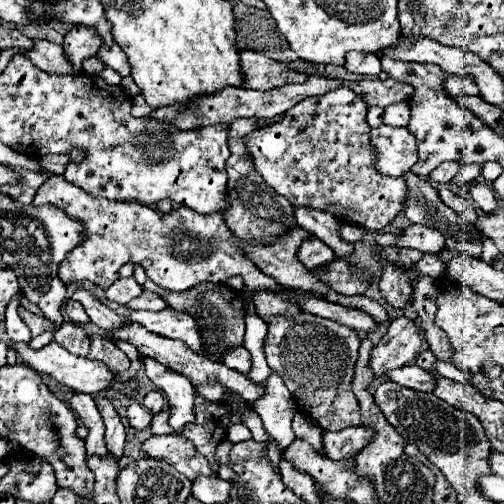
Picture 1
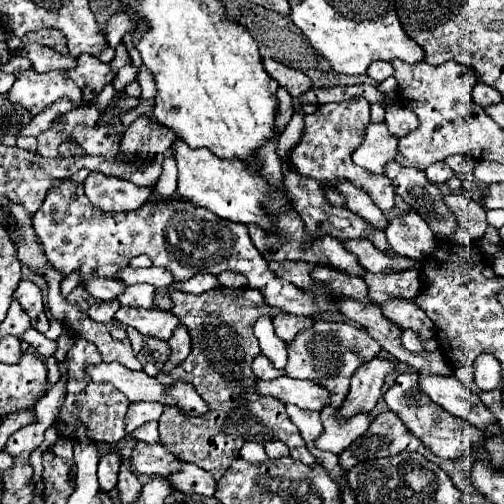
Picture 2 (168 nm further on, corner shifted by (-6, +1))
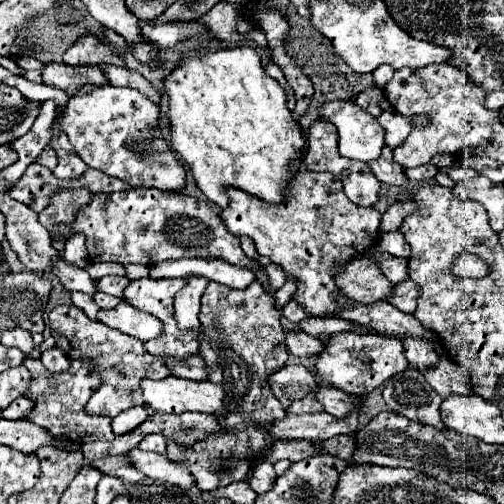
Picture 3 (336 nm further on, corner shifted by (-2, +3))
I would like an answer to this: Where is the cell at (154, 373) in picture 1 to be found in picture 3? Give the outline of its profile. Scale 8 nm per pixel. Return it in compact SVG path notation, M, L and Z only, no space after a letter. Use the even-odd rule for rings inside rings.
M198 275L186 277L186 285L178 291L174 301L174 309L176 309L174 317L178 321L178 327L194 329L200 325L198 311L200 311L200 297L202 291L206 289L206 283L210 283L206 277L198 277Z

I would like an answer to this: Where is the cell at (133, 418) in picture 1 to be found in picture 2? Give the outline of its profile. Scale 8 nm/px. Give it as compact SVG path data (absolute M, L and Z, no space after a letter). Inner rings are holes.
M150 421L150 423L140 425L132 435L134 435L138 441L146 441L146 443L156 443L156 441L160 441L160 439L158 439L158 421Z

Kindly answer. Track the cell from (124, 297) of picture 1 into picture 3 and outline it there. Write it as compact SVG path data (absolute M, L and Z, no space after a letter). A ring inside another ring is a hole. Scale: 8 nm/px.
M54 259L52 261L52 273L60 279L60 283L68 289L68 291L82 291L82 293L90 293L94 295L94 279L90 275L86 275L84 269L76 267L76 265L68 265L62 259Z

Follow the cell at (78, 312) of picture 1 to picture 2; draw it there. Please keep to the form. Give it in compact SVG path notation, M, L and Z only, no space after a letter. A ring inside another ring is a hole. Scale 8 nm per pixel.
M108 301L108 303L100 303L100 305L92 305L88 309L88 317L98 321L98 323L108 323L114 319L114 313L118 311L118 301Z

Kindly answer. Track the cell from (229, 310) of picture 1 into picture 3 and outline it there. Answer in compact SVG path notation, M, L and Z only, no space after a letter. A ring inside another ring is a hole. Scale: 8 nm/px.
M210 281L202 295L200 323L204 327L200 335L200 355L206 361L208 379L222 385L226 391L230 413L218 417L218 421L222 427L230 427L230 435L218 435L206 443L194 443L194 449L178 449L176 443L168 441L168 459L184 465L194 475L200 491L212 491L234 479L246 479L246 471L238 471L238 475L214 475L214 465L228 465L228 459L234 455L254 455L254 451L262 451L266 443L274 441L266 431L262 431L262 423L270 423L270 419L278 419L278 415L286 415L286 411L278 401L272 401L274 395L268 377L286 365L288 347L280 325L280 311L274 307L274 297L258 281L254 281L246 291L234 291Z

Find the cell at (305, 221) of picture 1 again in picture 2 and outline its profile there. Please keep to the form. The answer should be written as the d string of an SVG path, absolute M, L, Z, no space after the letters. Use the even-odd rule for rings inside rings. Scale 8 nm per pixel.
M350 239L342 243L346 251L354 253L358 257L358 263L372 271L372 273L380 273L380 271L404 271L404 269L412 269L416 267L416 259L406 259L406 257L390 257L382 251L378 251L370 241L366 239Z

